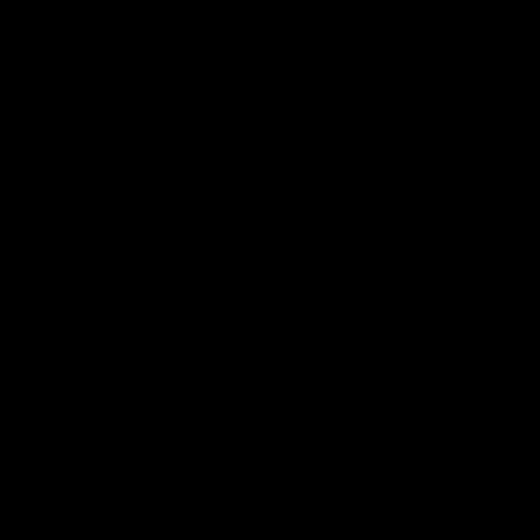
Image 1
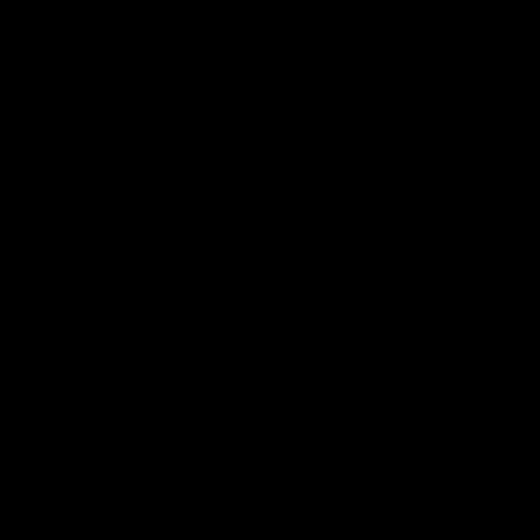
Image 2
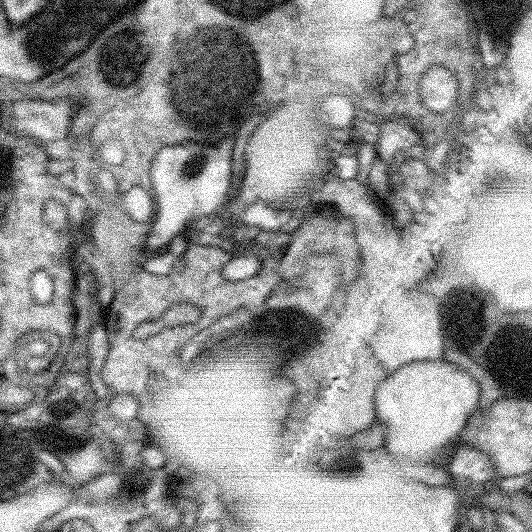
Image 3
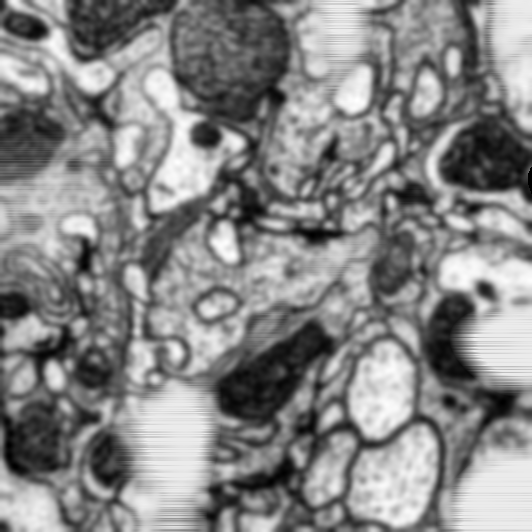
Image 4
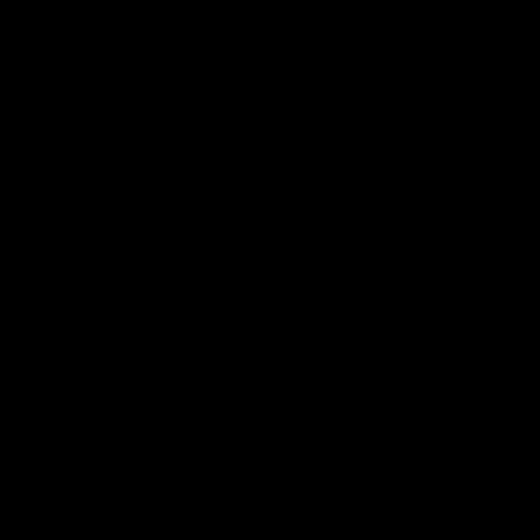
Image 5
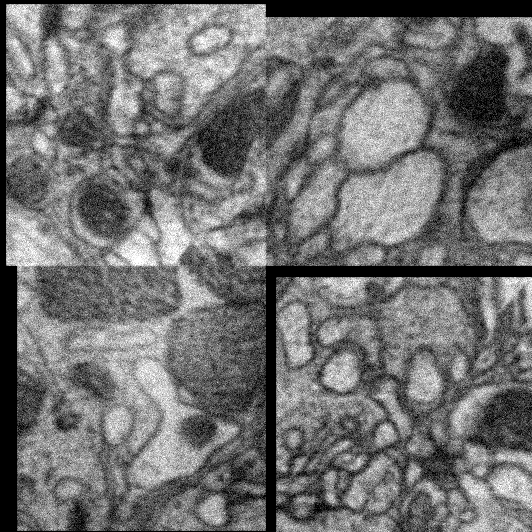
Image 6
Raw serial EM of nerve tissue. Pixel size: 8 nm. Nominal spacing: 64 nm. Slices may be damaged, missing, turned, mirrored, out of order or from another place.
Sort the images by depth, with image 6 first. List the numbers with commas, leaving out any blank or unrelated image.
6, 4, 3

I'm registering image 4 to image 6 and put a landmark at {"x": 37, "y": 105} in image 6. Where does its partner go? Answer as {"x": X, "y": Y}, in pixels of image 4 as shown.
{"x": 60, "y": 335}

